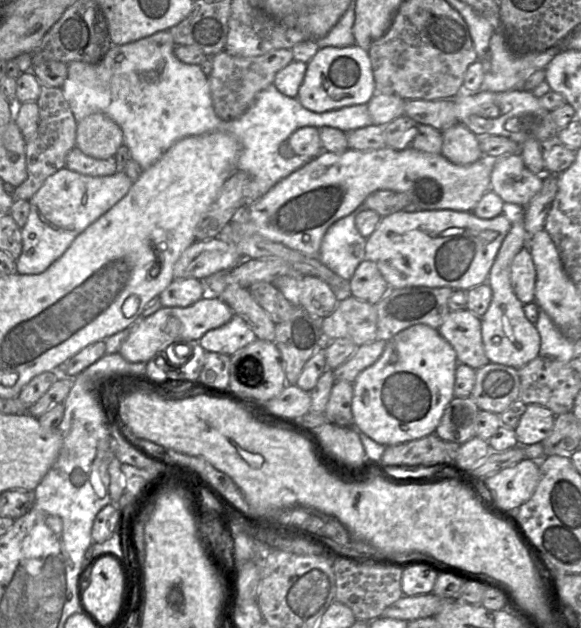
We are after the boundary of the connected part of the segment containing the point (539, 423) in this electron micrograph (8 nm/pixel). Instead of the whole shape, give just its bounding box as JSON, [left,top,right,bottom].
[515,404,556,445]

